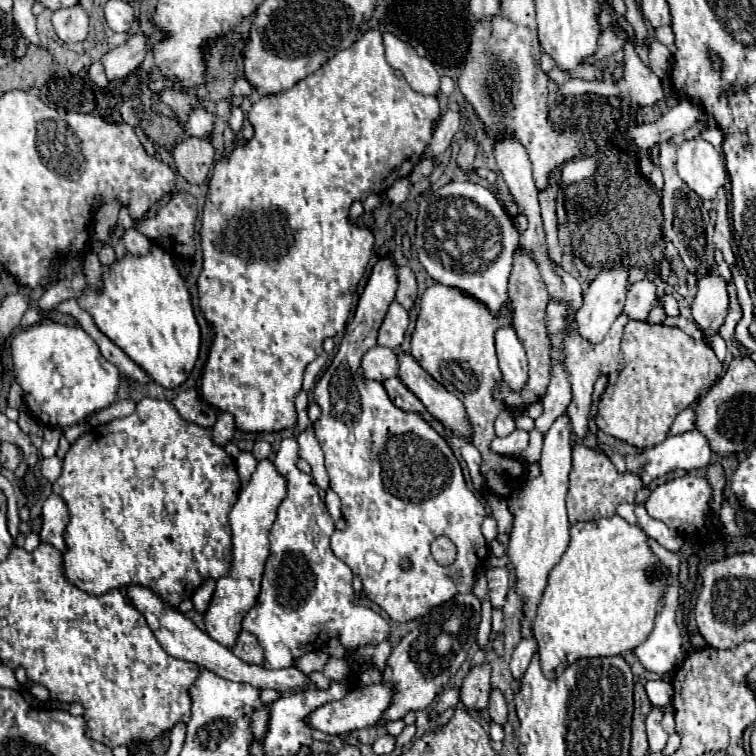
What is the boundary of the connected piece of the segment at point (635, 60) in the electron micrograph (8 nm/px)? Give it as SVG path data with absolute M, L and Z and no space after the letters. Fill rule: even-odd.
M632 42L624 44L624 76L616 84L616 94L630 96L640 106L652 106L664 98L660 78L636 56Z

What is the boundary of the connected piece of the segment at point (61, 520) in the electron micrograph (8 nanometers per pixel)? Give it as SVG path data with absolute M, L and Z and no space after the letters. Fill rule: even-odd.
M58 494L48 496L42 508L42 518L44 518L44 526L40 532L40 542L52 544L54 548L64 550L62 532L68 524L68 508L66 508L66 502Z

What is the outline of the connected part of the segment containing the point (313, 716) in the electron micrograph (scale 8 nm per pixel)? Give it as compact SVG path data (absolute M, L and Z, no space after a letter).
M372 684L372 686L356 688L348 696L344 696L342 700L318 706L314 712L310 712L306 716L306 724L310 728L314 728L314 730L324 732L324 734L338 734L338 736L348 734L352 730L360 730L360 728L370 728L382 716L384 708L388 708L390 696L392 696L392 690L388 686L384 686L384 684Z

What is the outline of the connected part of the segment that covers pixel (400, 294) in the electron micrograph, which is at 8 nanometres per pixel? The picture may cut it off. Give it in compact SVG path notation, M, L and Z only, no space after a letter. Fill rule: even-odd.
M408 266L400 267L398 268L398 289L395 300L408 311L408 306L412 306L410 302L414 302L412 298L416 298L414 272Z

